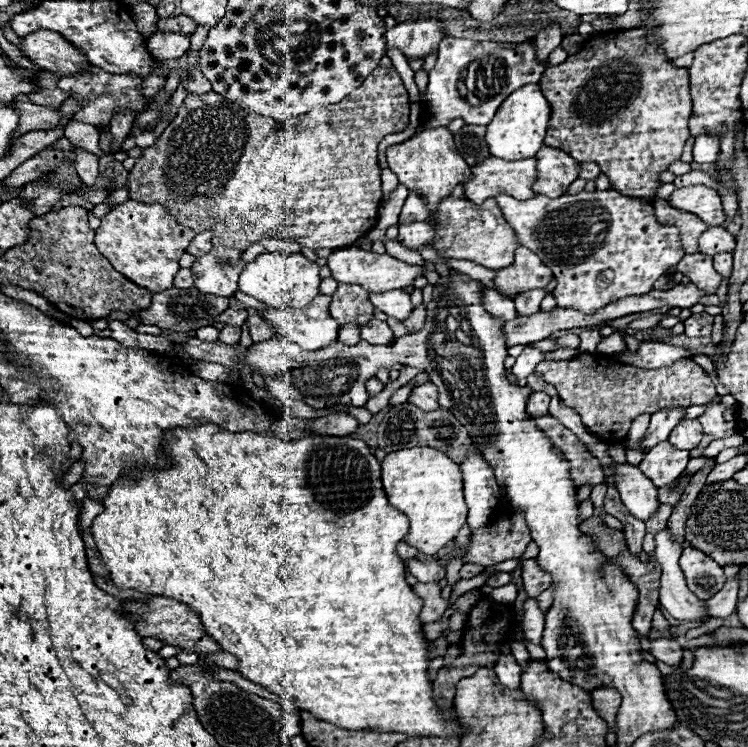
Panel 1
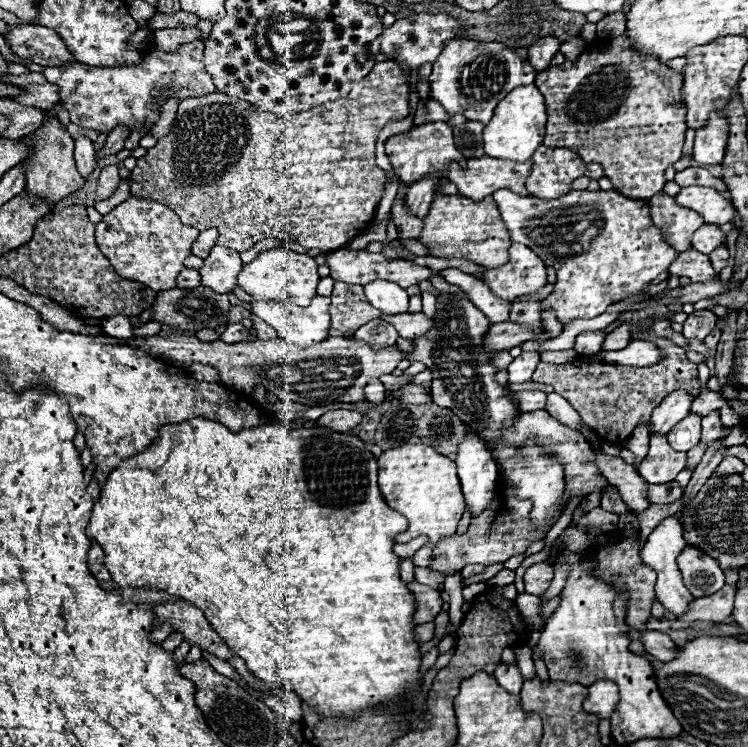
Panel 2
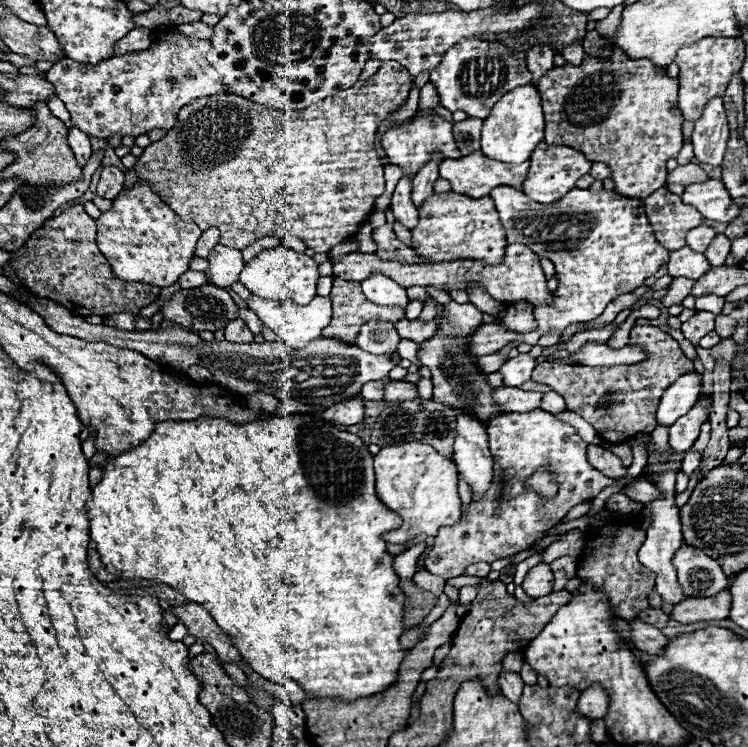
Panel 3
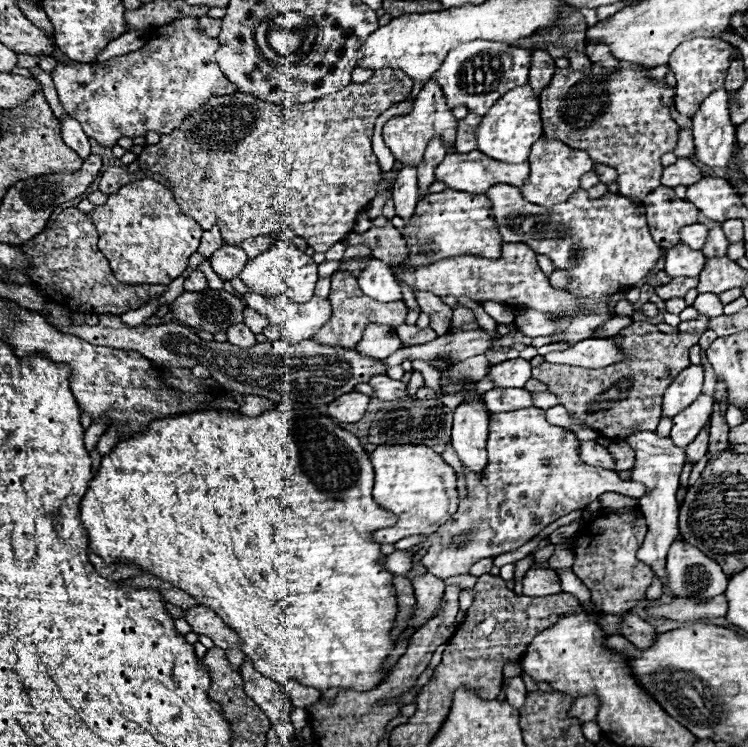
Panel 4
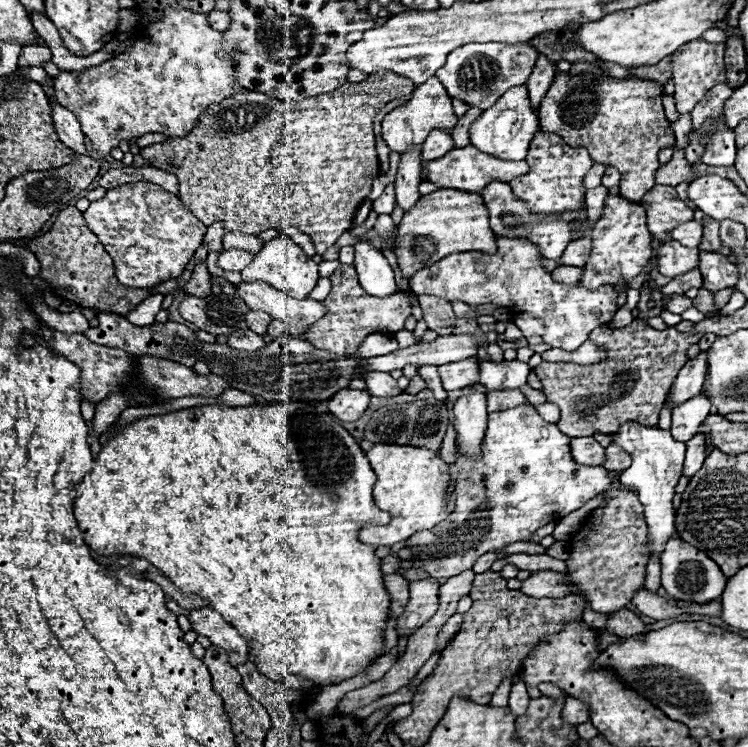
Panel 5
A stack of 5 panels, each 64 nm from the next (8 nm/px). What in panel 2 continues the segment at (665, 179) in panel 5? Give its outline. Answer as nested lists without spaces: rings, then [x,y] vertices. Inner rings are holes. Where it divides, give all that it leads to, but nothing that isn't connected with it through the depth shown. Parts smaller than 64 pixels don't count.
[[[690,166],[686,170],[676,172],[674,182],[680,184],[682,188],[684,186],[714,186],[716,190],[720,190],[730,200],[730,194],[728,194],[726,184],[720,178],[714,178],[706,168],[700,168],[700,166]]]

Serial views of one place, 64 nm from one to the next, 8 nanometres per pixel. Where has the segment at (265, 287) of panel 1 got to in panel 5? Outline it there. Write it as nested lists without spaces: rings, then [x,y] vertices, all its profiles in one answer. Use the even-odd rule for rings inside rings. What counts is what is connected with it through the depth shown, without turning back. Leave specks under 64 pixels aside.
[[[280,234],[278,238],[264,244],[264,248],[254,256],[254,260],[242,270],[242,278],[246,282],[264,280],[272,288],[302,300],[302,298],[308,298],[308,294],[312,292],[312,288],[316,286],[320,276],[318,276],[318,264],[312,262],[312,258],[308,254],[304,254],[304,250],[290,236]]]

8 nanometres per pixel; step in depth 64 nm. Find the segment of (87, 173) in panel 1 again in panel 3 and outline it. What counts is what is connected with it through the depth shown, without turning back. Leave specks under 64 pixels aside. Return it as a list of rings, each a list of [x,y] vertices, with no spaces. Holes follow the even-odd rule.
[[[70,126],[70,128],[68,128],[68,144],[70,144],[70,148],[74,150],[78,164],[80,164],[80,166],[84,166],[84,164],[88,162],[90,154],[92,154],[90,138],[88,138],[84,132],[80,132],[80,128]]]

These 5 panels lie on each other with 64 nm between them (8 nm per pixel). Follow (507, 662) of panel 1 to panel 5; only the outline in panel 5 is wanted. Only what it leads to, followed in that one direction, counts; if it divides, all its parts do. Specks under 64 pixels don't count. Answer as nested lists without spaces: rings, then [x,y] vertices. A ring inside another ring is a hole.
[[[522,680],[516,682],[516,684],[512,686],[510,702],[508,702],[512,714],[514,714],[514,716],[522,716],[522,714],[526,712],[526,708],[528,708],[528,700],[530,700],[530,696],[528,696],[528,692],[526,692],[524,682],[522,682]]]

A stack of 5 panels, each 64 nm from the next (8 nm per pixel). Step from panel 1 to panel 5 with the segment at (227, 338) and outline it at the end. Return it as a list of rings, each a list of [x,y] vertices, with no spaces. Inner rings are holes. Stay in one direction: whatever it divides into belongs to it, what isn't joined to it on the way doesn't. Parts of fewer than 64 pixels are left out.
[[[244,330],[244,332],[234,332],[230,338],[228,338],[228,346],[234,348],[234,350],[260,350],[262,346],[266,346],[264,338],[250,332],[250,330]]]

